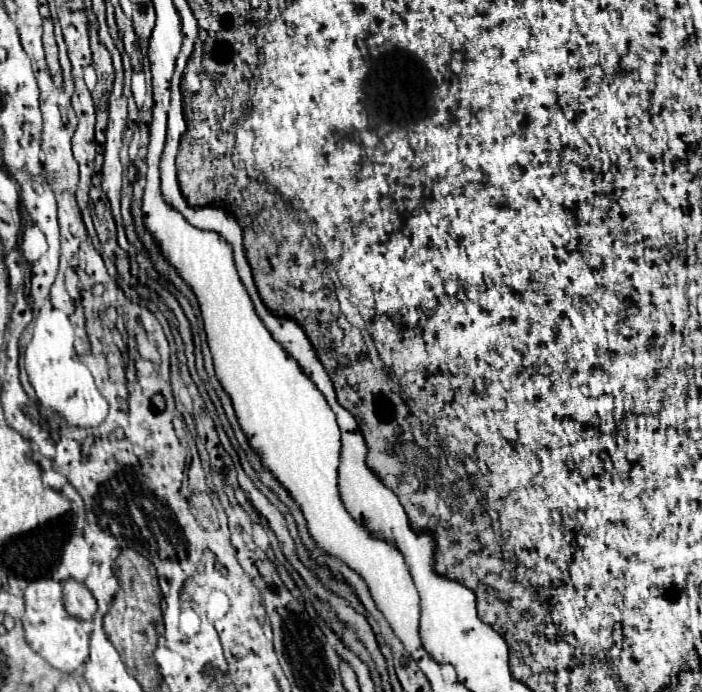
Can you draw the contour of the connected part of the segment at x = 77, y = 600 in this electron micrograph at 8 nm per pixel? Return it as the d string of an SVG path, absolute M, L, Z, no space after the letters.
M75 579L63 581L63 601L65 601L65 611L71 617L77 617L79 621L91 621L97 611L97 603L91 591Z

